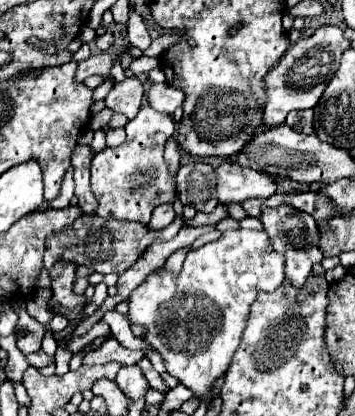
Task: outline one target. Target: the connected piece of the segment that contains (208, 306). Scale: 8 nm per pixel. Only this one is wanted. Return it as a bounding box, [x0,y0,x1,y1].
[129,229,285,397]

